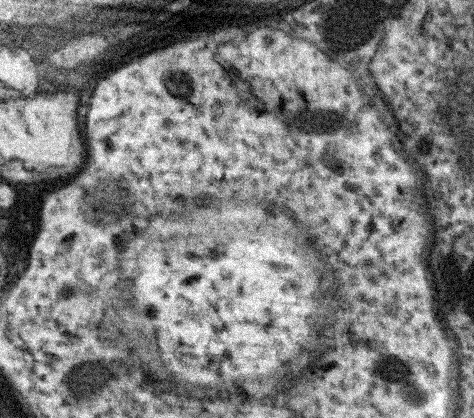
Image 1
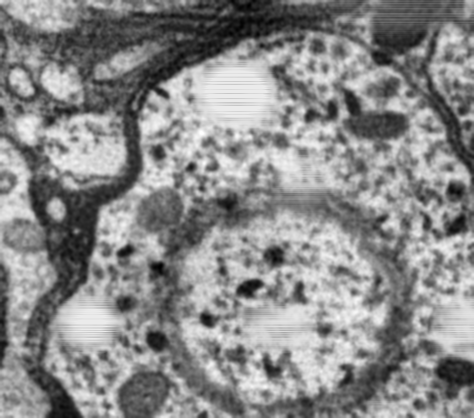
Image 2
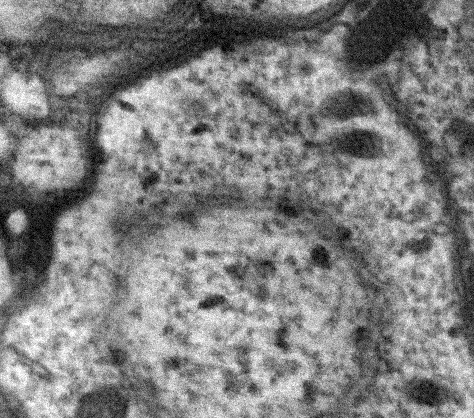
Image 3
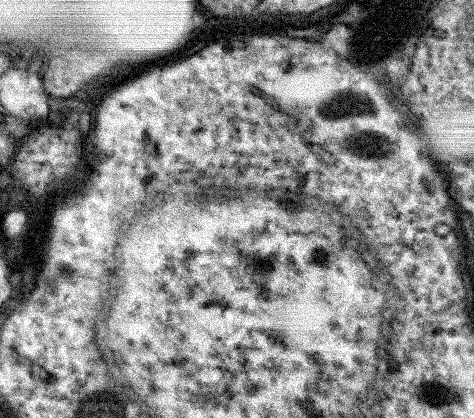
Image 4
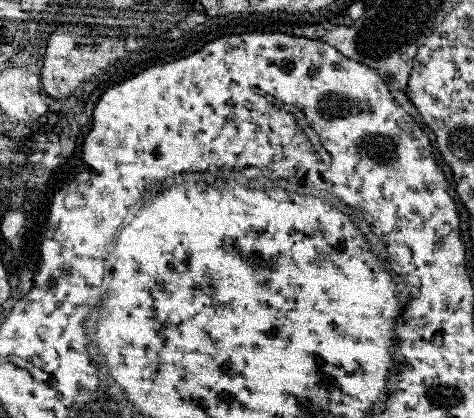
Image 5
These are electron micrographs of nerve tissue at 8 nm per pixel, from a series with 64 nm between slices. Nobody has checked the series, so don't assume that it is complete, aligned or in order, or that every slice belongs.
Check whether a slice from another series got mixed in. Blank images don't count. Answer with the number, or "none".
none

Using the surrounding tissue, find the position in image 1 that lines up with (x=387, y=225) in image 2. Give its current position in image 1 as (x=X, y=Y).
(x=332, y=222)

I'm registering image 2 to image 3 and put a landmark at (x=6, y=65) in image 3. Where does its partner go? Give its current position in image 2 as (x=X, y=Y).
(x=40, y=54)

